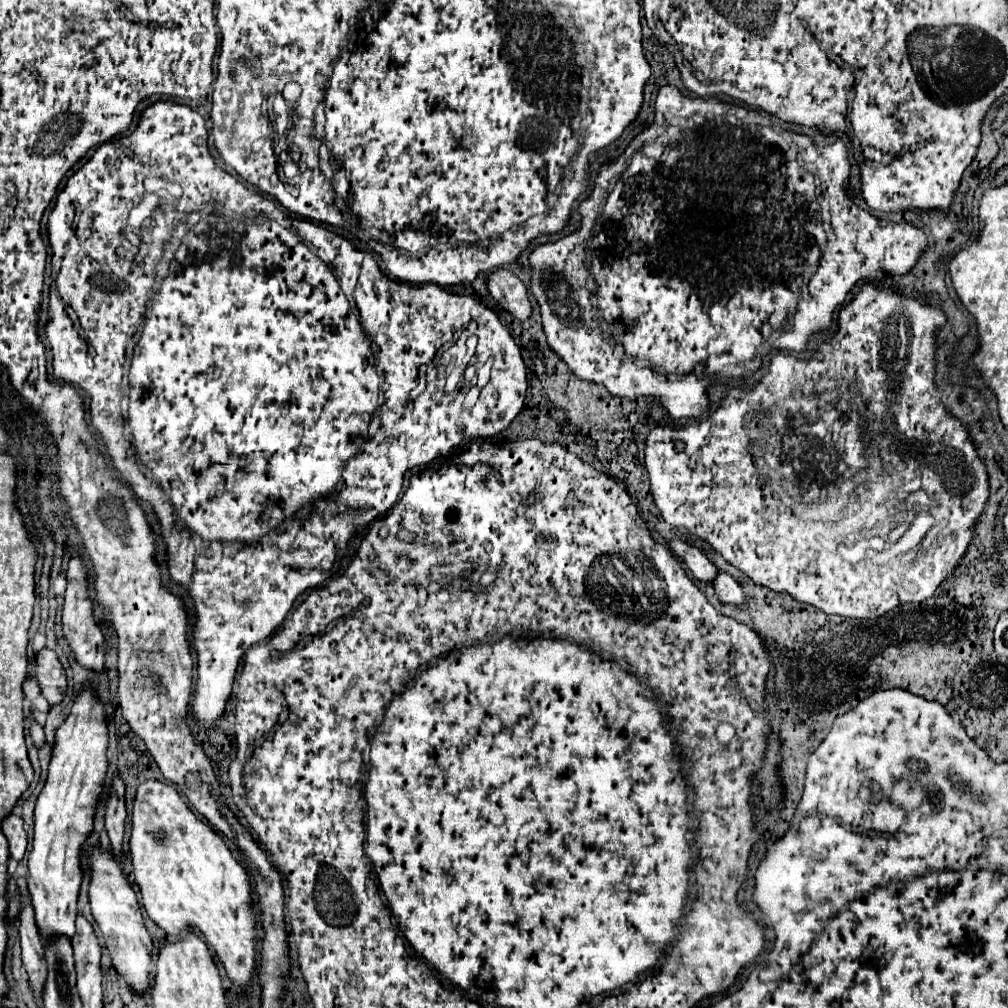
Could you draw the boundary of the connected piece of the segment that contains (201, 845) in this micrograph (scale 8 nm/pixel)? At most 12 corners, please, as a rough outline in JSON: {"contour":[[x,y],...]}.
{"contour":[[144,782],[130,856],[166,934],[234,986],[256,968],[246,870],[174,786]]}

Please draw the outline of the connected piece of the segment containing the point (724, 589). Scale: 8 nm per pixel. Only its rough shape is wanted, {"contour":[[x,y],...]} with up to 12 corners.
{"contour":[[720,572],[712,582],[720,600],[744,604],[740,584]]}

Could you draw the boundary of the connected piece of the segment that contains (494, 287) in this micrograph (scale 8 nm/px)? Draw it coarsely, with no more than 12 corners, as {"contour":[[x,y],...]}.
{"contour":[[506,268],[488,278],[492,298],[518,320],[532,316],[526,286]]}

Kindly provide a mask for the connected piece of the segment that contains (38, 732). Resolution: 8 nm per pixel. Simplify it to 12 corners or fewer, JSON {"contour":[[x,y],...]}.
{"contour":[[26,712],[26,716],[32,722],[30,734],[32,740],[36,744],[36,748],[44,746],[44,730],[42,726],[38,726],[30,712]]}

